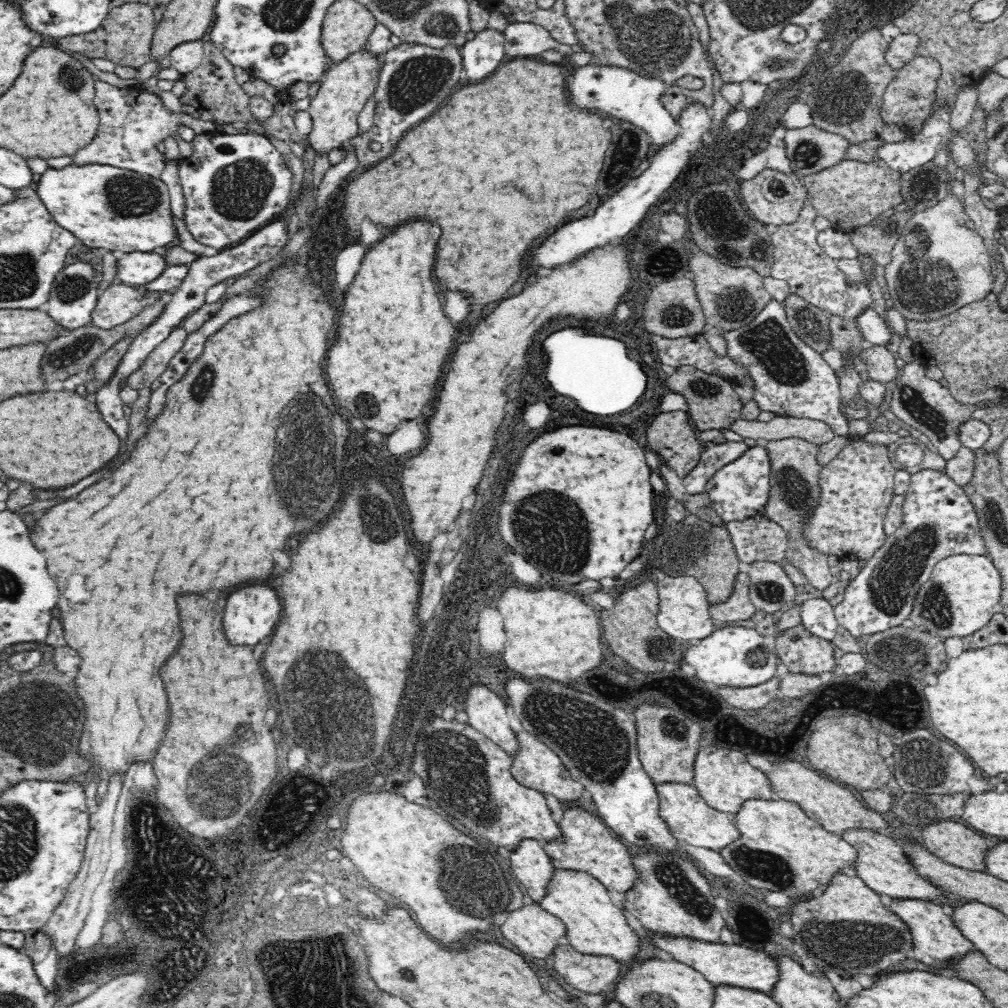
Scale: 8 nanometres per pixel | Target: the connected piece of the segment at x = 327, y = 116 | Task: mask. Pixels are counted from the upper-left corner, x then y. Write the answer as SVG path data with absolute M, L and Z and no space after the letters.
M362 48L348 55L346 60L342 60L337 65L332 65L327 76L321 82L320 88L314 98L311 100L307 109L314 120L314 130L307 136L311 146L310 151L328 151L340 148L346 144L349 138L358 135L358 125L356 119L358 114L364 110L368 100L372 98L380 80L380 72L384 69L385 55L382 53L373 53L372 51Z

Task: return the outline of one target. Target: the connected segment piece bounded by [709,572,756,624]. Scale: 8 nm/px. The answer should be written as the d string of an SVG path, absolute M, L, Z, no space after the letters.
M748 572L739 573L732 596L726 602L710 605L709 611L717 623L730 622L734 624L736 620L750 620L756 614L756 607L750 599L749 580Z

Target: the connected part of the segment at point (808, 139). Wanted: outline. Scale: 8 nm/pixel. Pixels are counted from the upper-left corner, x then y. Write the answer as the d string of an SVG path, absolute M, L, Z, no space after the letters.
M814 124L806 128L786 129L783 140L786 144L785 151L791 160L792 172L799 177L822 172L842 162L846 159L848 148L852 146L852 141L848 137L818 128Z

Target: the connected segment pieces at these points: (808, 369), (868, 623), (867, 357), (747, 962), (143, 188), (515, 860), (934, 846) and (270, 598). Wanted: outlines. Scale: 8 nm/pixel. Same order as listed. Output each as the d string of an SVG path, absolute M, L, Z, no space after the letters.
M771 299L764 310L756 316L756 320L744 325L744 328L730 329L723 332L726 340L727 353L732 359L746 365L752 379L756 381L753 399L762 411L774 412L776 416L790 416L793 418L810 418L820 420L828 425L836 436L848 436L848 420L840 413L841 390L839 376L830 368L822 353L806 344L794 332L788 320L783 303Z
M924 469L911 474L910 487L908 492L904 495L905 500L903 506L904 512L902 524L890 536L887 536L884 546L881 546L874 553L874 556L872 556L872 558L870 558L866 563L866 566L864 566L857 576L852 581L849 581L848 585L844 587L844 598L842 602L835 607L836 620L838 621L839 626L846 628L855 638L866 638L875 632L882 632L884 630L888 630L888 628L900 626L900 624L902 624L912 612L914 597L916 592L918 592L920 585L925 580L928 580L930 576L932 576L932 572L939 560L948 558L948 556L954 556L957 553L967 553L968 555L981 556L989 555L986 542L984 541L982 533L980 533L978 513L976 513L974 504L972 504L970 497L968 497L966 490L964 490L964 488L960 487L958 484L955 484L945 470Z
M870 346L863 352L863 361L871 380L888 384L898 376L898 364L894 354L884 346Z
M652 935L654 948L672 955L675 961L699 970L708 981L720 987L747 988L764 994L774 994L780 982L780 964L776 957L756 951L746 945L708 943L690 939L664 939Z
M70 164L62 169L48 167L37 177L34 188L56 222L76 235L86 246L101 248L104 253L107 250L130 253L162 251L173 245L172 242L177 244L178 228L170 210L170 194L161 179L108 165L88 164L76 167Z
M524 840L516 852L505 854L510 858L513 873L523 891L533 899L532 905L542 904L549 896L557 870L543 843Z
M942 820L926 825L922 832L924 846L944 864L990 875L988 852L992 840L983 838L963 822Z
M248 586L234 592L228 598L228 606L224 610L224 632L226 632L228 644L256 646L256 644L264 643L266 645L270 636L274 634L281 614L282 607L276 598L276 592L272 592L268 586Z

